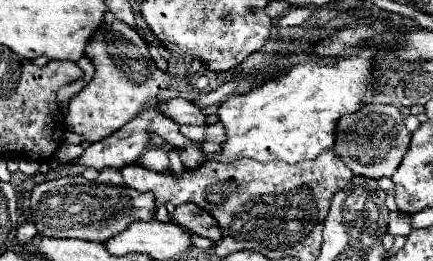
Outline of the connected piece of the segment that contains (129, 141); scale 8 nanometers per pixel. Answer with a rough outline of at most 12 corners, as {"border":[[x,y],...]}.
{"border":[[158,107],[136,115],[120,131],[86,147],[74,163],[126,167],[136,163],[148,143],[148,131],[170,145],[188,143],[178,123]]}

